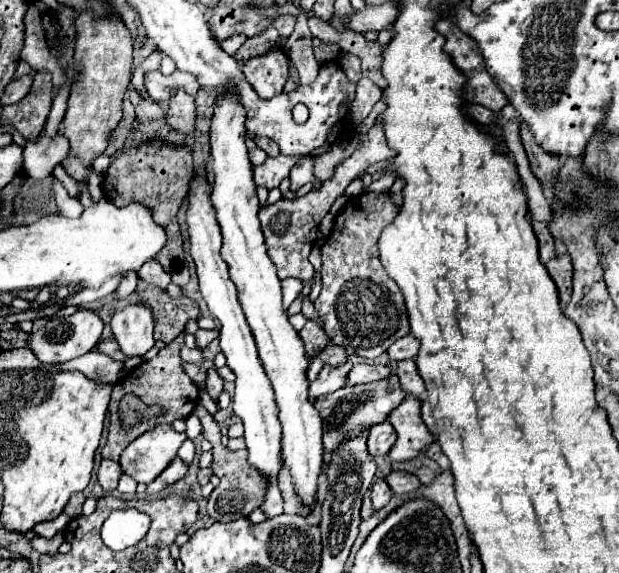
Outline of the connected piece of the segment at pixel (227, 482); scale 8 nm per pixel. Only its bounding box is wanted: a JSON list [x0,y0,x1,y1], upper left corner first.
[194,404,268,522]

